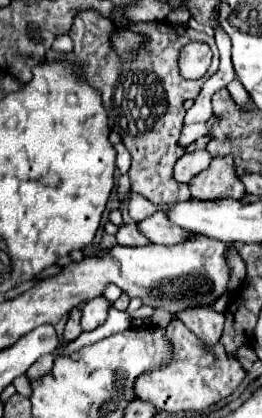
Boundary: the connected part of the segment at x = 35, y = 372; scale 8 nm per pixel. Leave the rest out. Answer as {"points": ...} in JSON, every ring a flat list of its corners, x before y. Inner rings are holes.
{"points":[[47,354,47,356,43,356,43,358,39,358,29,370,27,370,27,376,31,378,31,380,35,380,35,378,41,378,43,374,47,374,49,370,51,370,51,366,53,366,53,360,55,360,55,356,53,354]]}

